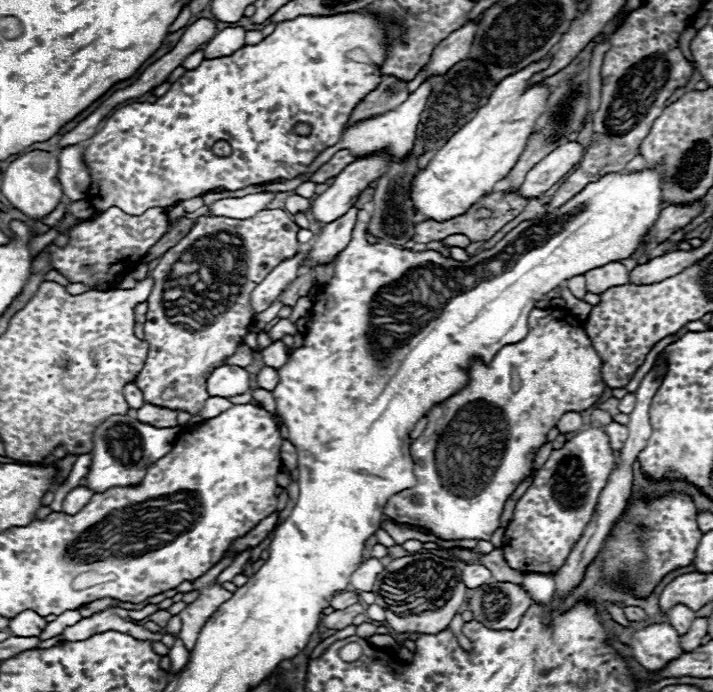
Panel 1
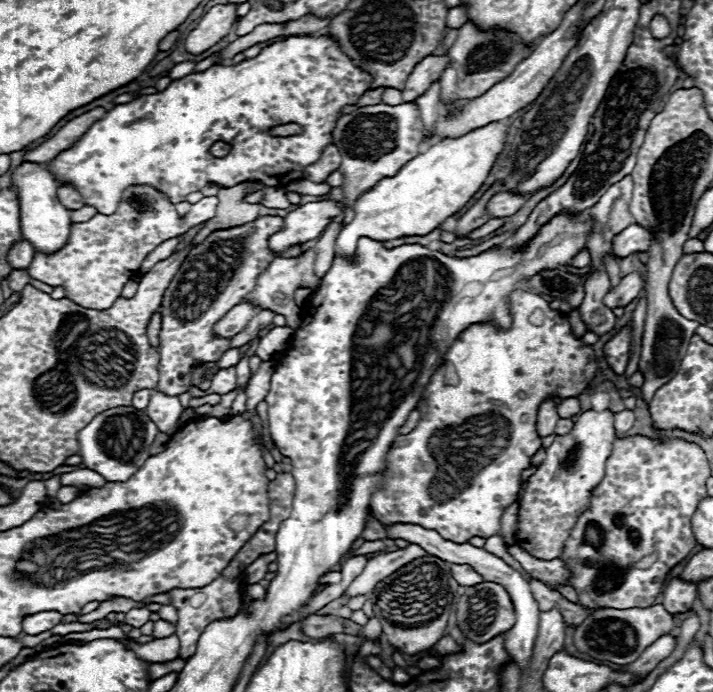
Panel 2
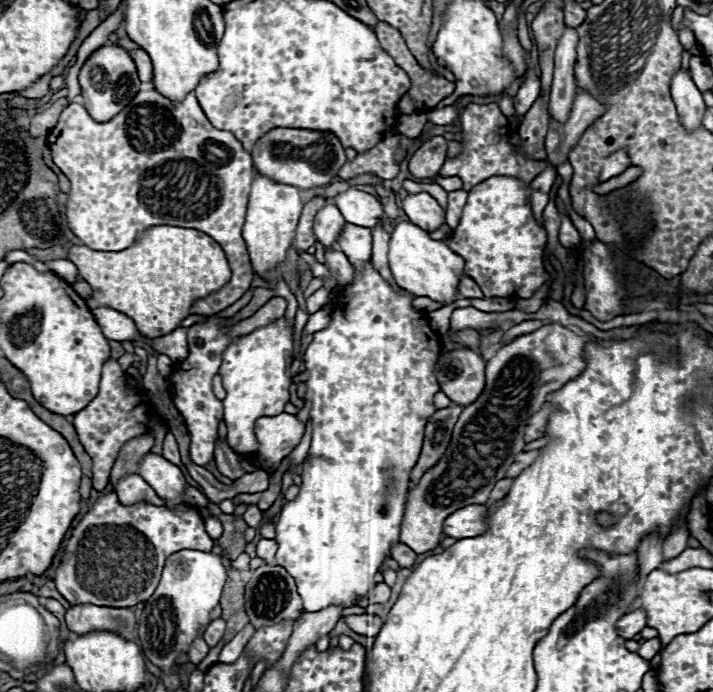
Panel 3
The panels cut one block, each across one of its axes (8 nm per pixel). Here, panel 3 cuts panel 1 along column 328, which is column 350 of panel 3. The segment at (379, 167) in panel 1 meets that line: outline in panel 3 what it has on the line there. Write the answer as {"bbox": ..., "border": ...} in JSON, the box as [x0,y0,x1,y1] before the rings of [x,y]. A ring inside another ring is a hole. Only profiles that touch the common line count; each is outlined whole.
{"bbox":[334,188,388,228],"border":[[[348,188],[340,194],[336,194],[334,204],[340,208],[344,220],[350,224],[374,228],[378,222],[388,218],[376,196],[356,190],[356,188]]]}

